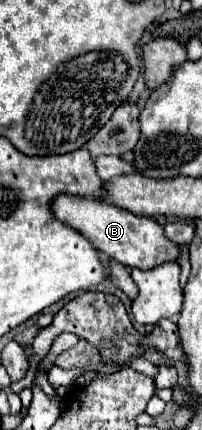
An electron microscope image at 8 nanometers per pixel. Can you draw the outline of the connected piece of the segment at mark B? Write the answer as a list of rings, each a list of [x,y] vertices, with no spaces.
[[[59,194],[51,206],[53,206],[53,214],[61,222],[67,222],[71,228],[79,230],[83,236],[91,240],[91,244],[97,250],[105,252],[111,260],[117,260],[123,266],[149,270],[165,262],[177,262],[177,258],[181,256],[179,244],[171,242],[165,236],[163,226],[157,224],[151,216],[137,216],[125,208],[107,204],[103,200],[65,196],[65,194]]]

